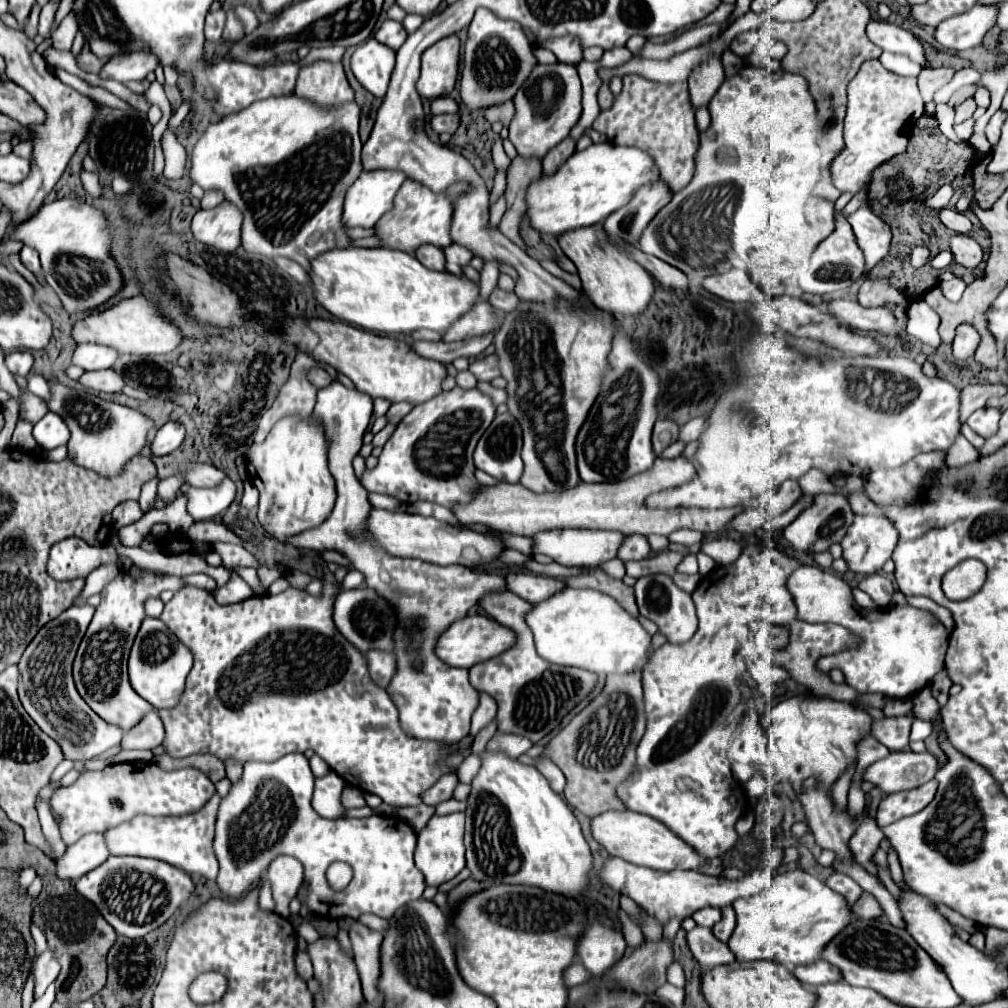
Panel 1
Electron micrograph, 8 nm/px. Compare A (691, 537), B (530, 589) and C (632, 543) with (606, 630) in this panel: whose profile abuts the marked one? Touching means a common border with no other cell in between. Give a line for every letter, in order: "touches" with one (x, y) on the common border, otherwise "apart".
A: apart
B: touches (550, 597)
C: apart

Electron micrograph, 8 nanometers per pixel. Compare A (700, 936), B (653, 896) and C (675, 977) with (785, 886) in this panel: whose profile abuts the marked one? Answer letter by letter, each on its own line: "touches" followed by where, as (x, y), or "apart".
A: touches (729, 948)
B: touches (758, 891)
C: apart

